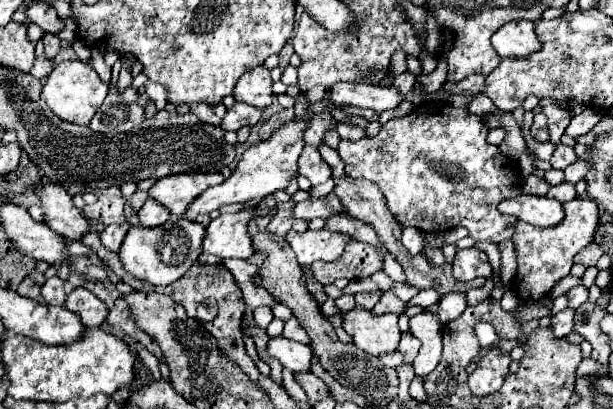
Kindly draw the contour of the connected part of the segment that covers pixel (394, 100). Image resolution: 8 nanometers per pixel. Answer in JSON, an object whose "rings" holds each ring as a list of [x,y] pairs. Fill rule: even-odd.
{"rings":[[[337,82],[331,90],[331,102],[337,106],[353,104],[359,108],[371,108],[375,112],[383,112],[389,108],[395,108],[403,98],[395,88],[383,88],[375,84],[363,84],[363,82]]]}

